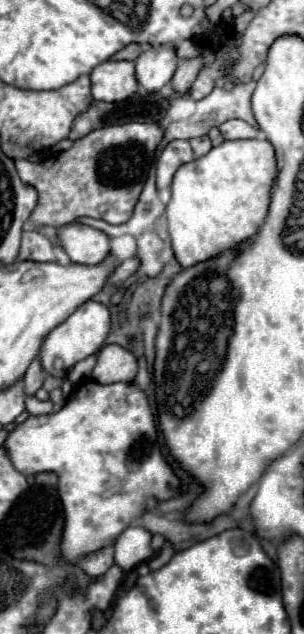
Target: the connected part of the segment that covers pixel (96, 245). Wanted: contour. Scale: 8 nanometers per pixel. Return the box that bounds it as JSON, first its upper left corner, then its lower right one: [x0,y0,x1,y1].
[60,224,112,266]

